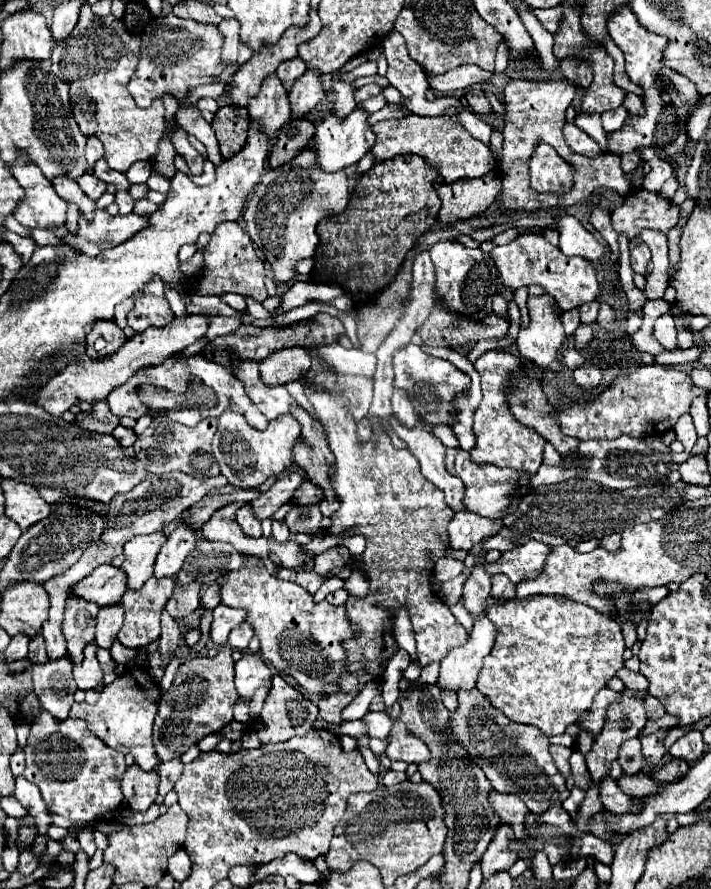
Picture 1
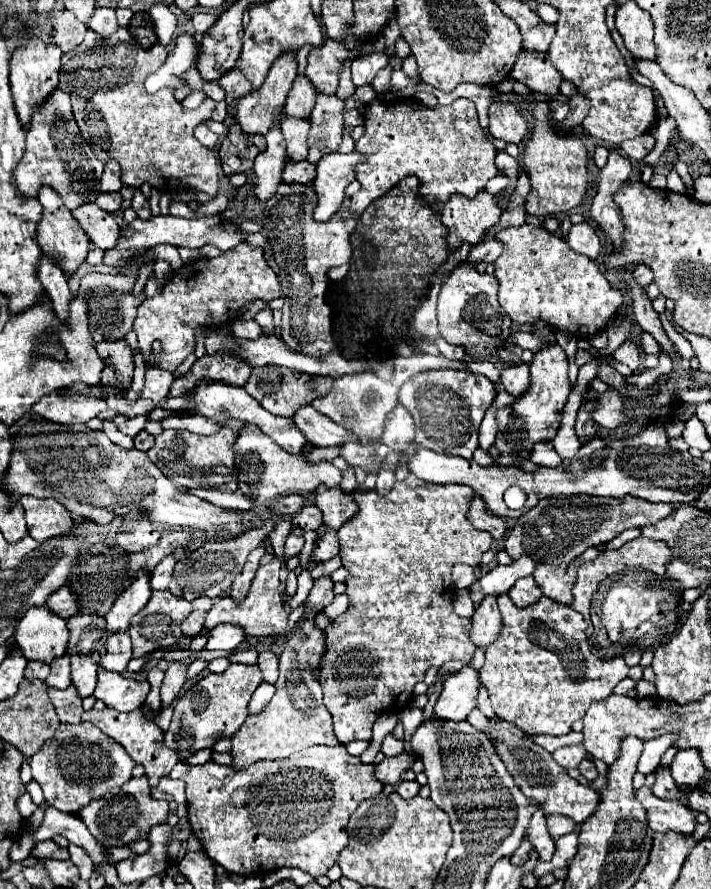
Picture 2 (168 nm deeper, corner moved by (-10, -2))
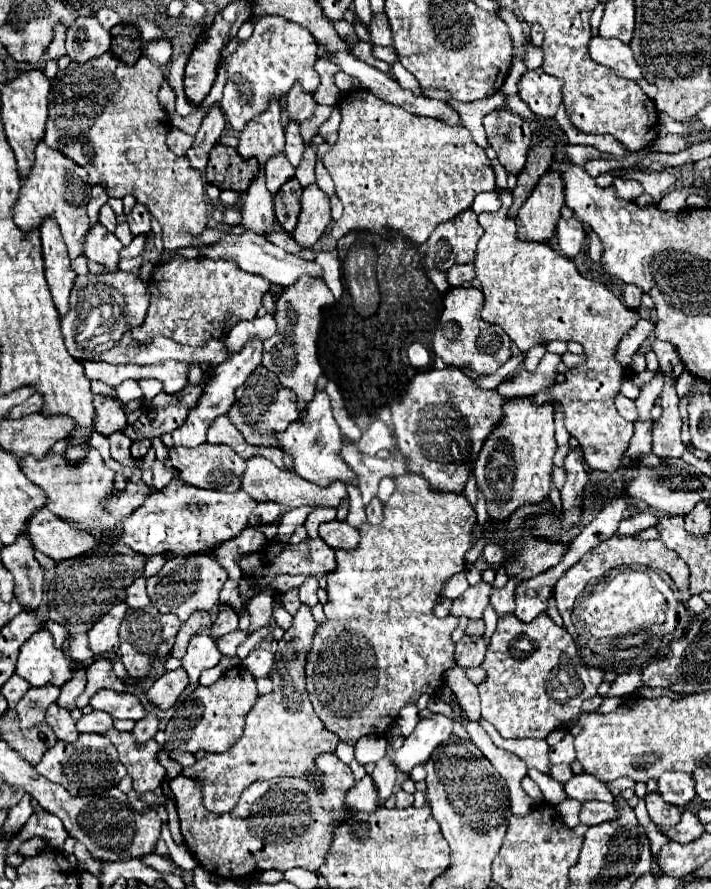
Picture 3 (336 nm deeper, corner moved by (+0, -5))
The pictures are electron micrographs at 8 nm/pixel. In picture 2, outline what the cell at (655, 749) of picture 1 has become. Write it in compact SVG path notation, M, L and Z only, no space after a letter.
M661 769L659 773L655 773L657 781L653 785L653 793L659 797L659 799L681 799L681 789L677 789L669 769Z

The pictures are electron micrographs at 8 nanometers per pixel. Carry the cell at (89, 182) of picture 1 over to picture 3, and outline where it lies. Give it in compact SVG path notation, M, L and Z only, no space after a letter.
M105 204L105 206L99 210L99 222L101 222L109 232L113 232L113 230L115 230L117 218L115 218L115 212L111 210L111 206L109 206L109 204Z

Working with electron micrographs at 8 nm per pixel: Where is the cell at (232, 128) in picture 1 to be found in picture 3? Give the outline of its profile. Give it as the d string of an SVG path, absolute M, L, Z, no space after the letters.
M217 144L209 156L205 180L219 190L245 192L257 172L259 164L255 160L243 160L235 148Z

